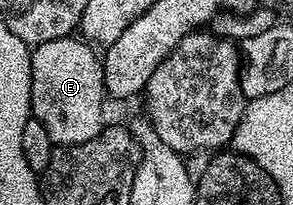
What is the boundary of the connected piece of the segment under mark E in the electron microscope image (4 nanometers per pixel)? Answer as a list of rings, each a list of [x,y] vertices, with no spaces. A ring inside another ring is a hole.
[[[76,36],[56,38],[36,44],[31,50],[31,111],[45,128],[54,146],[70,147],[93,140],[104,130],[105,109],[103,107],[107,92],[103,81],[102,58],[86,40]]]

